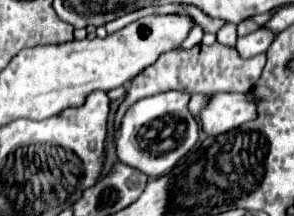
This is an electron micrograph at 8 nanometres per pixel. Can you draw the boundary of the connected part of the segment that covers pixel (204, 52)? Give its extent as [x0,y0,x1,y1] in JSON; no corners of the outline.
[115,43,265,135]

